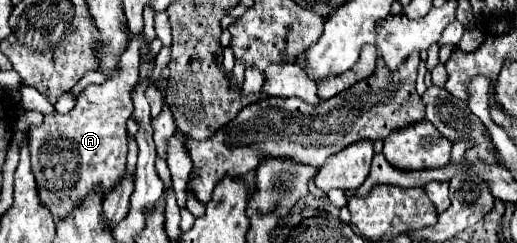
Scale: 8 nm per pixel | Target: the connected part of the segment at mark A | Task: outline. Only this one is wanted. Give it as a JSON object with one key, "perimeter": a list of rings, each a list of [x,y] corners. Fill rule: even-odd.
{"perimeter":[[[132,39],[128,49],[120,57],[118,73],[102,85],[88,85],[76,99],[76,105],[70,113],[50,113],[44,117],[40,127],[30,127],[30,153],[32,153],[32,171],[38,183],[38,193],[42,203],[52,211],[54,219],[64,219],[76,207],[76,201],[92,191],[94,185],[102,185],[106,193],[120,181],[126,169],[126,153],[128,153],[128,131],[126,121],[132,115],[132,89],[140,77],[140,47],[138,39]]]}

